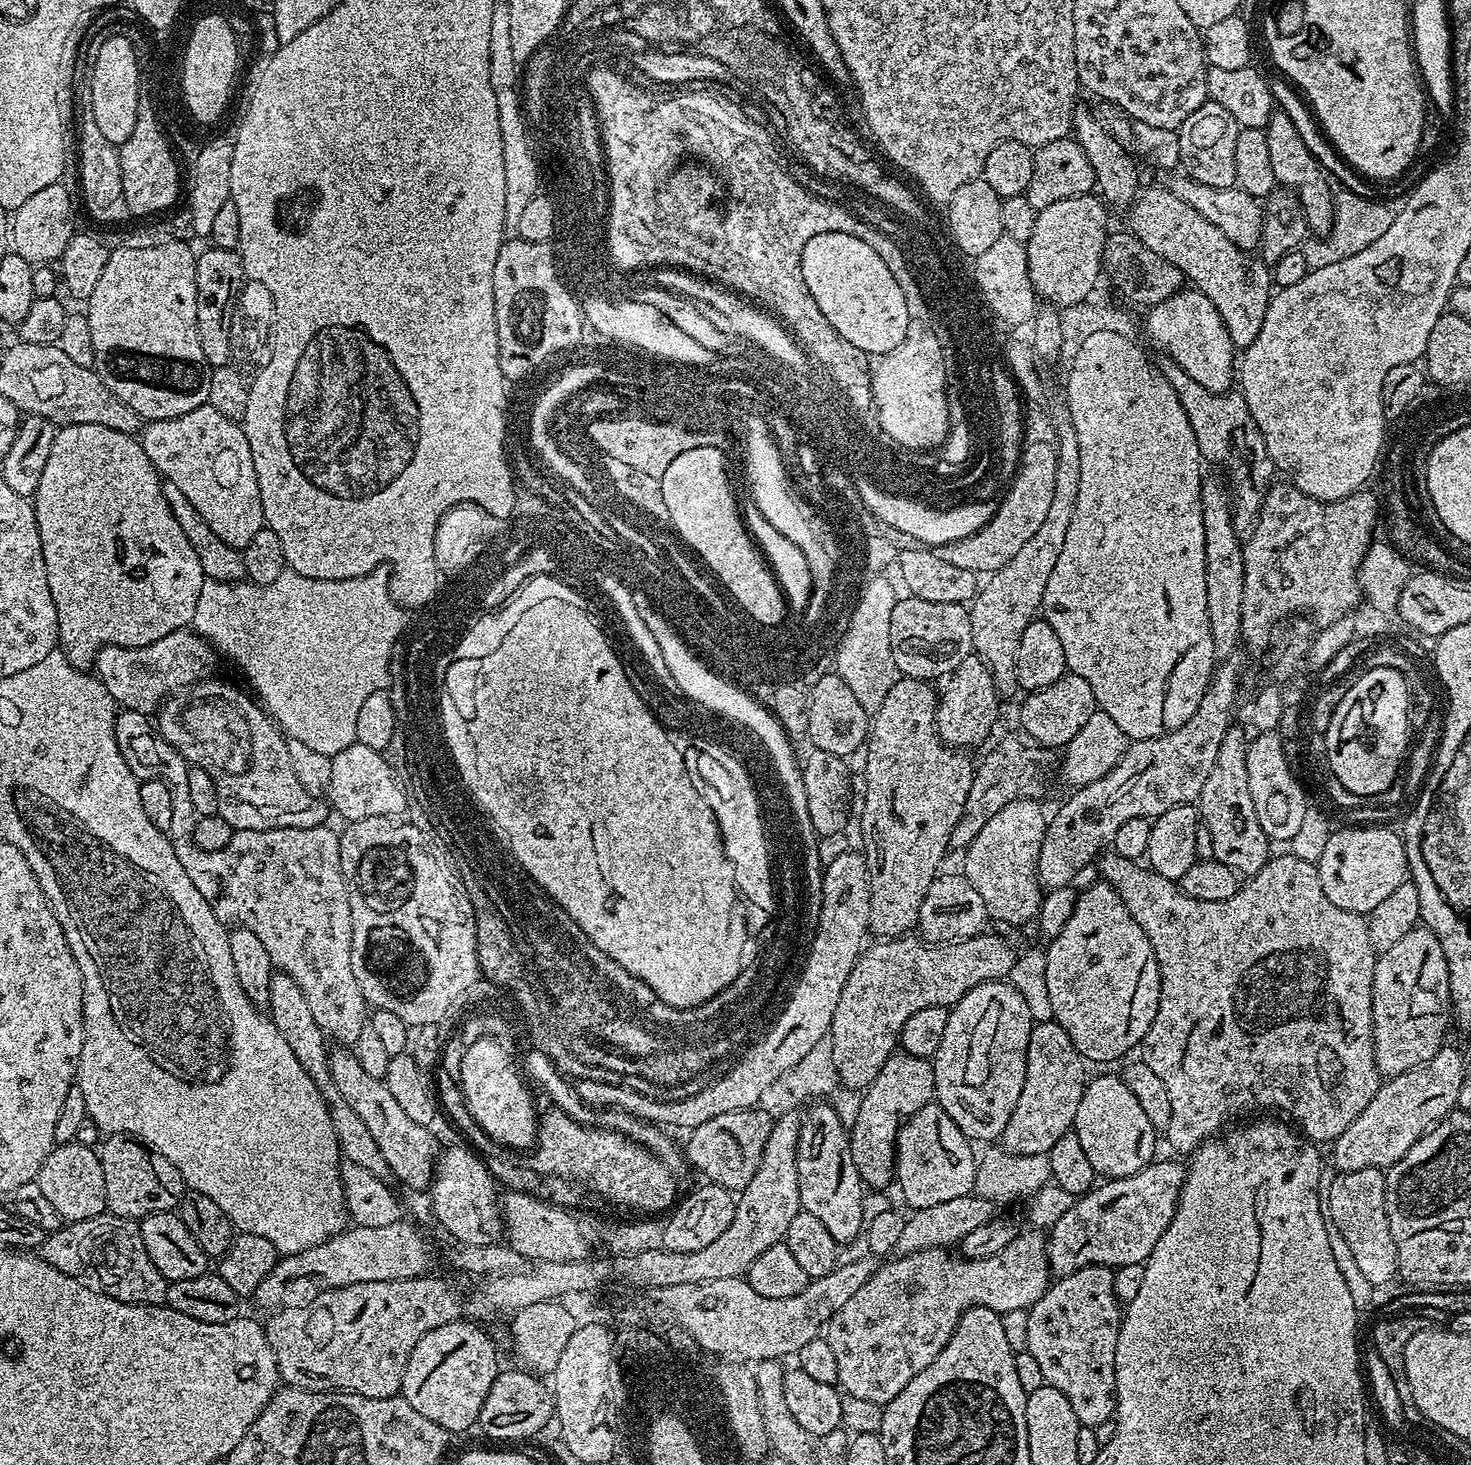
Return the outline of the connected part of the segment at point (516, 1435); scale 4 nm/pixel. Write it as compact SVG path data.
M497 1371L494 1386L490 1386L486 1402L482 1402L478 1428L492 1440L524 1440L536 1436L553 1419L554 1401L549 1385L545 1381L543 1384L540 1381L543 1379L531 1371L520 1371L524 1372Z

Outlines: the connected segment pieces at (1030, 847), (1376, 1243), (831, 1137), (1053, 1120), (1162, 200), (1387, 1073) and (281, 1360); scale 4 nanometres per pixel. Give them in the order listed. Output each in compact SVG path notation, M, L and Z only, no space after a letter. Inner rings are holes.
M1029 798L1002 806L1002 810L978 830L974 842L963 853L962 874L972 883L974 890L978 890L982 902L986 902L986 910L993 921L1024 924L1027 920L1035 921L1040 915L1042 885L1036 867L1042 850L1046 812L1044 816L1036 804L1039 803Z
M1379 1168L1340 1172L1326 1188L1326 1216L1331 1227L1346 1238L1362 1275L1373 1286L1391 1284L1397 1279L1398 1250L1394 1246L1394 1234L1390 1234L1390 1222L1386 1218L1384 1201L1385 1173Z
M813 1103L812 1109L803 1113L800 1121L798 1138L798 1190L800 1207L803 1211L814 1214L830 1230L837 1245L844 1246L859 1237L866 1223L863 1218L863 1200L866 1185L854 1166L848 1141L849 1129L844 1128L831 1103Z
M1053 1019L1041 1024L1033 1023L1026 1054L1026 1082L1022 1082L1022 1094L1018 1094L1014 1114L1002 1137L1002 1145L1006 1151L1013 1152L1014 1155L1046 1154L1052 1149L1054 1142L1062 1138L1062 1134L1073 1131L1072 1123L1078 1114L1078 1102L1082 1102L1086 1083L1084 1067L1084 1057L1078 1054L1074 1042L1070 1042L1070 1034L1066 1034L1066 1030L1062 1030L1060 1024Z
M1167 187L1147 188L1131 201L1127 209L1127 231L1136 236L1142 246L1150 246L1154 254L1166 258L1166 262L1174 262L1174 266L1184 272L1187 283L1214 302L1214 310L1218 310L1230 334L1233 349L1248 348L1254 338L1258 338L1258 330L1262 330L1262 318L1266 318L1268 304L1274 295L1269 265L1234 246L1218 226L1206 222L1194 206L1182 202L1182 198L1168 191Z
M1418 926L1414 930L1410 930L1410 934L1406 934L1406 938L1400 939L1394 946L1390 946L1390 950L1386 950L1377 955L1376 965L1374 966L1374 982L1372 983L1372 1029L1374 1030L1376 1065L1380 1067L1381 1073L1383 1073L1385 1077L1391 1078L1402 1074L1406 1070L1410 1070L1414 1066L1418 1066L1422 1062L1430 1062L1430 1058L1434 1058L1438 1054L1438 1050L1445 1047L1446 1040L1444 1040L1444 1035L1448 1032L1448 1020L1450 1024L1450 1017L1452 1015L1450 970L1446 962L1446 954L1442 952L1442 942L1438 942L1438 938L1431 930L1423 926Z
M432 1275L390 1282L358 1282L354 1286L320 1290L309 1304L273 1311L264 1324L264 1333L274 1352L281 1381L294 1388L305 1388L307 1392L353 1392L366 1398L401 1395L402 1374L406 1374L410 1350L430 1330L462 1316L459 1294L446 1281Z

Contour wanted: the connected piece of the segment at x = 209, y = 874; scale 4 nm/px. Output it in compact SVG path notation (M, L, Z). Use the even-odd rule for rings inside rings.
M129 708L117 711L116 713L116 741L118 742L118 750L122 750L122 758L126 758L126 766L130 766L130 770L135 774L137 780L164 780L166 786L170 786L170 798L174 798L174 810L170 813L170 826L167 828L168 841L174 846L174 854L178 854L178 862L182 862L182 870L186 870L186 874L194 882L194 886L198 886L198 894L202 894L202 898L206 898L206 902L210 902L210 910L214 910L214 914L223 922L225 926L239 925L246 930L254 930L255 936L262 942L262 946L266 946L266 951L270 953L273 969L290 974L290 978L294 978L294 982L298 982L298 986L302 986L302 994L306 994L306 1002L310 1002L310 1010L314 1013L314 1022L318 1022L318 1026L323 1030L325 1037L332 1036L340 1046L352 1046L352 1043L360 1036L360 1031L366 1028L366 1012L364 1016L364 1008L366 1009L366 1001L362 990L358 990L358 982L354 978L354 970L350 967L350 946L352 945L352 919L350 918L350 898L346 894L346 882L342 874L342 866L340 865L340 837L337 829L328 828L329 826L321 826L318 828L275 828L274 830L236 830L233 831L230 842L226 842L226 846L222 846L222 850L214 850L207 852L202 850L194 842L192 831L197 822L197 814L194 810L194 802L190 802L190 789L186 787L186 778L188 777L188 769L190 767L187 760L184 759L178 750L174 750L174 746L162 735L155 727L148 725L149 717L143 712L135 712Z

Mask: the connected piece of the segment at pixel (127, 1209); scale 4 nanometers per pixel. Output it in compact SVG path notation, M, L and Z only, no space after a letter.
M127 1134L105 1135L98 1151L102 1178L106 1178L107 1211L140 1222L148 1215L179 1209L186 1185L182 1174L162 1154Z

